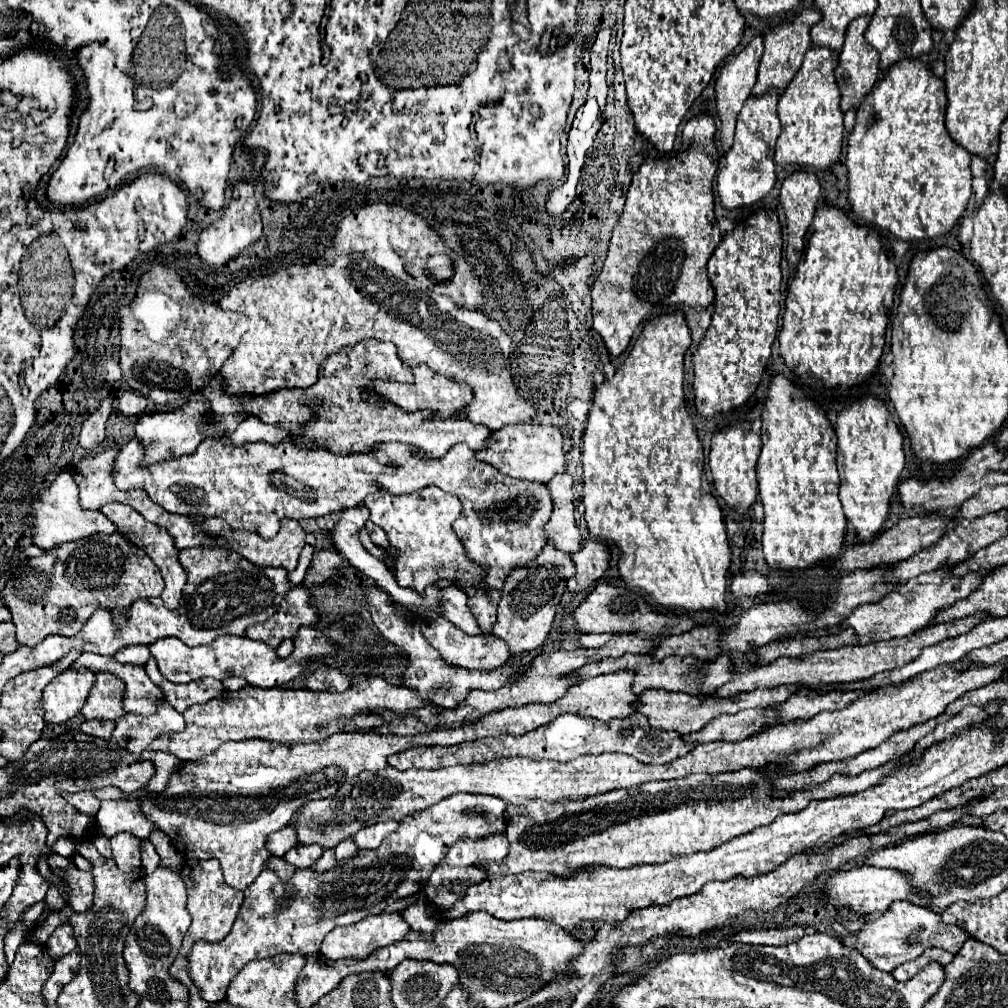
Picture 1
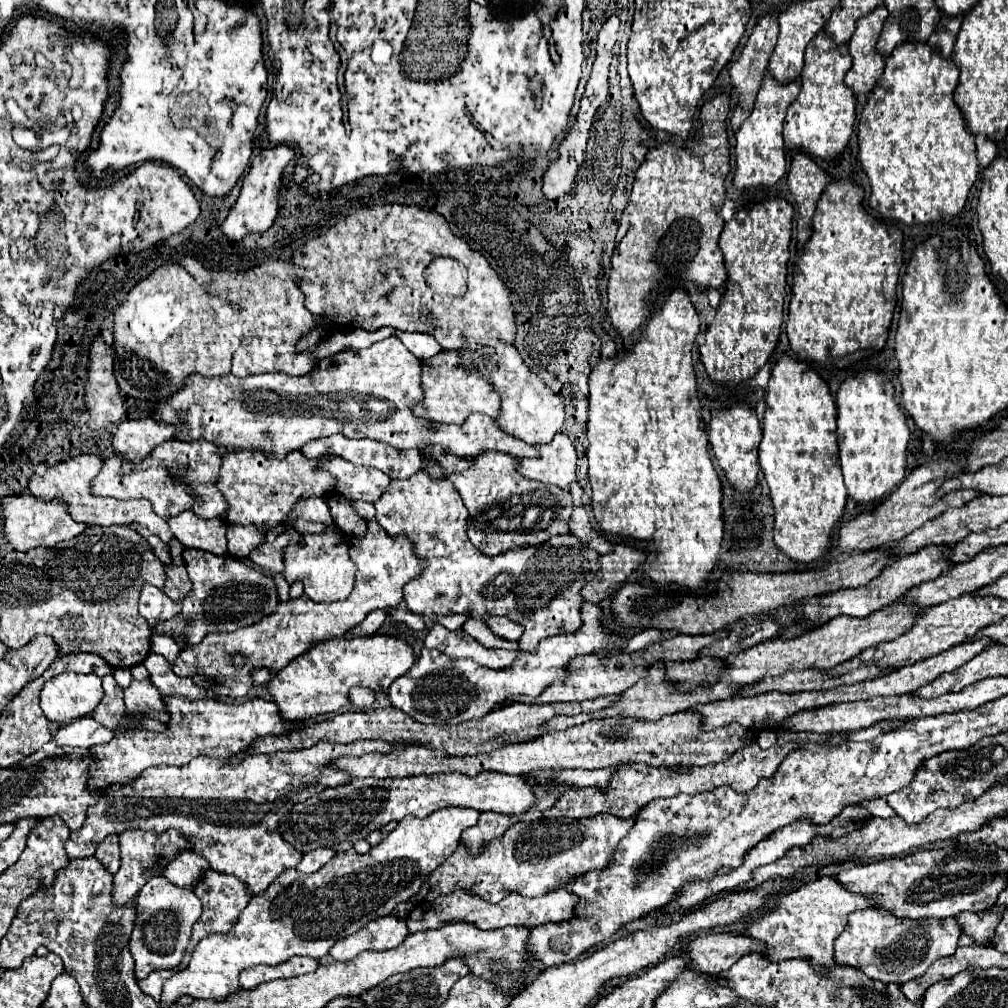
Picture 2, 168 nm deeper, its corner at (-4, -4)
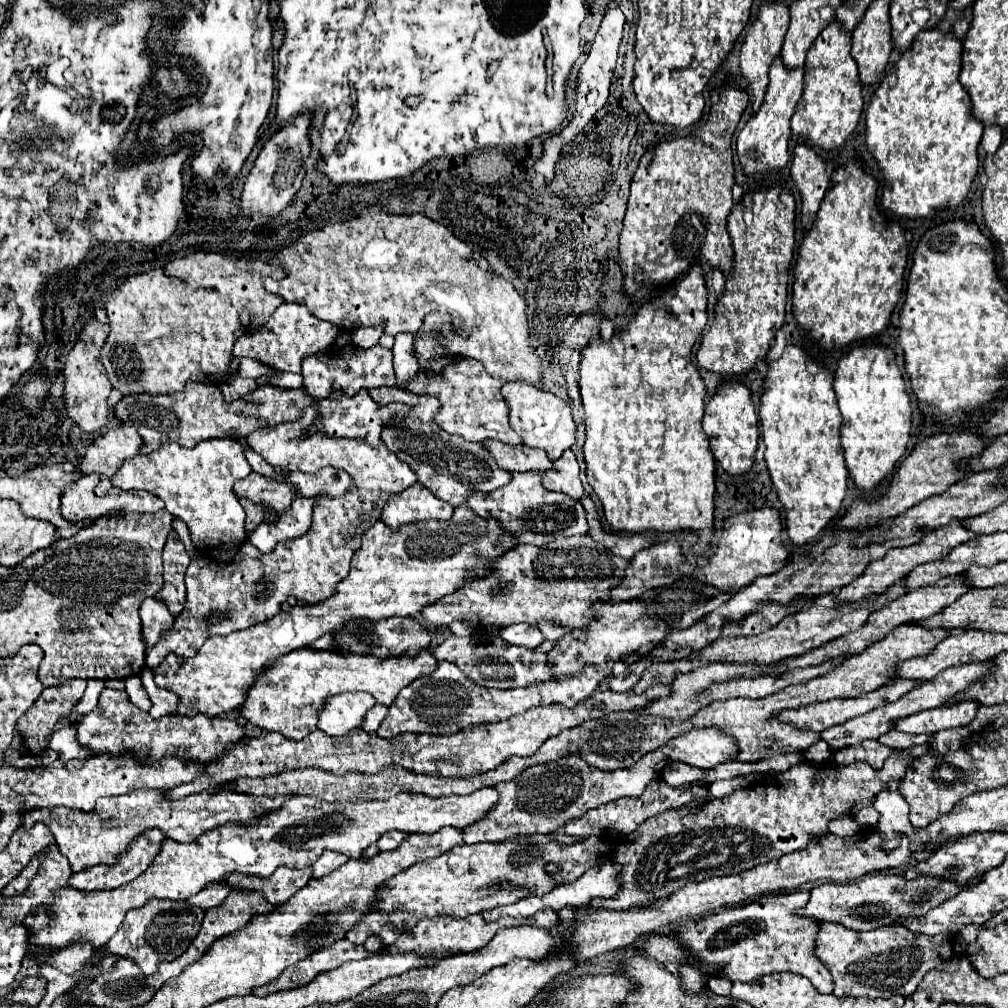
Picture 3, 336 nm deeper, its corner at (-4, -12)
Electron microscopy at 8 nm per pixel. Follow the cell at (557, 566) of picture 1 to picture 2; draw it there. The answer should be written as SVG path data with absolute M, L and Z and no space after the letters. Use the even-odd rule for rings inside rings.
M418 470L414 476L406 480L392 480L386 492L380 496L380 500L374 502L376 508L376 520L390 536L410 536L414 542L414 552L420 558L420 562L426 566L424 574L416 580L410 580L404 586L404 602L410 612L422 614L428 618L448 616L448 614L464 614L468 618L472 616L506 616L514 620L516 624L524 626L524 636L520 642L520 652L534 652L540 640L556 634L572 634L582 626L580 618L580 604L582 588L594 574L594 564L598 562L600 554L596 550L586 548L576 536L552 536L544 544L538 546L526 546L516 548L510 552L504 552L500 556L484 556L480 550L472 546L472 542L466 536L466 518L468 510L462 504L460 494L456 492L454 484L450 480L436 480L426 470ZM562 574L574 574L574 582L562 582Z

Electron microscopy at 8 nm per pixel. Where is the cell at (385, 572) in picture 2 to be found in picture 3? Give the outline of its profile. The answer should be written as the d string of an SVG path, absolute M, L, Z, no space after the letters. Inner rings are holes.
M458 506L454 510L454 516L446 522L416 522L402 526L400 532L392 532L384 522L372 524L368 532L362 536L362 546L356 550L350 566L350 576L342 580L336 586L336 594L330 596L324 602L310 604L310 606L292 606L288 612L276 614L272 620L266 620L264 624L254 624L252 628L232 632L228 636L212 636L206 640L206 644L198 650L198 654L190 660L180 660L174 654L168 654L166 660L154 670L156 684L160 688L168 688L180 696L180 704L176 714L180 716L194 716L194 714L206 714L206 716L218 716L224 712L236 710L240 704L244 704L244 696L248 694L248 688L256 684L258 676L264 676L264 670L272 660L278 660L280 656L286 656L290 650L302 648L312 644L314 640L322 638L324 634L336 632L344 628L348 622L364 620L364 622L378 622L382 618L392 616L414 616L420 612L422 606L432 604L440 600L442 596L454 592L456 588L464 586L464 582L470 576L484 576L484 568L488 566L488 560L504 554L510 550L514 542L504 536L502 528L494 518L484 520L476 516L470 508ZM496 538L502 538L502 546L496 548Z

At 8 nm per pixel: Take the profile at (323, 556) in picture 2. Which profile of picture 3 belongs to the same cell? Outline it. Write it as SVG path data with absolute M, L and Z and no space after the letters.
M316 404L308 406L298 422L260 428L252 432L246 442L250 448L254 446L252 450L268 464L278 466L278 469L313 473L326 466L344 468L354 478L354 488L342 498L318 498L310 530L300 538L278 544L268 554L262 554L250 542L244 542L220 556L192 560L186 570L188 602L176 616L172 630L148 650L148 668L156 668L170 652L180 658L192 658L210 636L226 636L276 616L280 612L280 604L286 602L288 596L296 596L306 604L316 604L332 596L336 584L348 576L350 560L364 530L380 520L382 506L390 494L402 492L416 482L416 472L398 460L394 452L388 452L386 446L372 448L358 440L332 440L322 434L312 434L310 438L300 440L314 418Z

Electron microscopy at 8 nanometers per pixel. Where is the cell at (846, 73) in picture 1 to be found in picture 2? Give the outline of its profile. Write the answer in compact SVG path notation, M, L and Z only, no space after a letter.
M886 6L874 8L868 16L858 20L856 32L848 42L854 64L846 74L846 84L856 94L868 94L884 72L884 56L876 50L876 42L880 38L886 18Z

